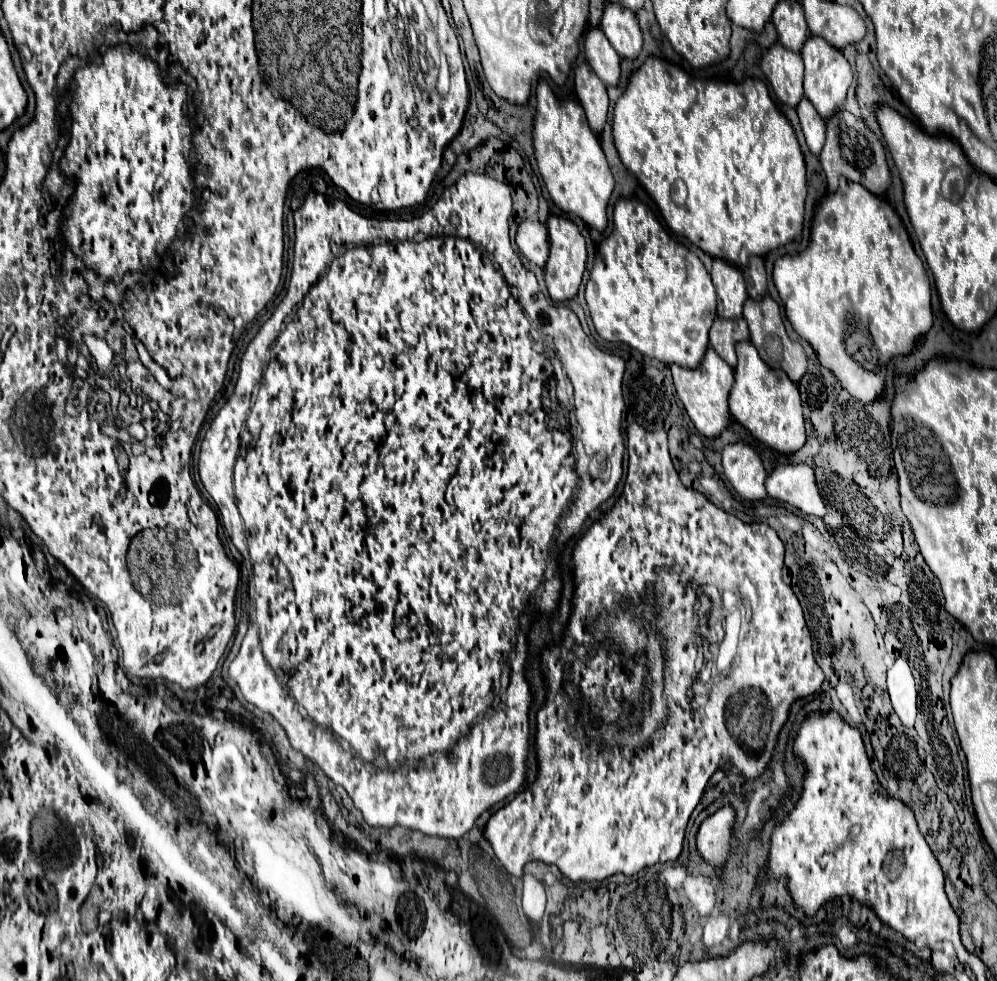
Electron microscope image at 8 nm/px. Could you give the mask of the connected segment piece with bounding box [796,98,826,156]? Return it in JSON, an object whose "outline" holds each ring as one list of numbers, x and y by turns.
{"outline":[[802,100,798,104,798,116,800,116,800,124,802,124,802,132,804,132,804,138,806,138,806,144,810,148,810,152,814,156,820,154,822,150,822,144,824,144,824,130,826,130,826,122,824,118,818,116,816,108,810,104,810,100]]}

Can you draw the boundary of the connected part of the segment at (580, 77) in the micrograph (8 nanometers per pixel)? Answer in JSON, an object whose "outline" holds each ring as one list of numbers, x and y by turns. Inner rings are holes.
{"outline":[[580,64,574,74,574,90,576,90,580,106,586,112,592,132,600,134,608,114,606,86,602,84,602,80,598,80,596,72,588,64]]}

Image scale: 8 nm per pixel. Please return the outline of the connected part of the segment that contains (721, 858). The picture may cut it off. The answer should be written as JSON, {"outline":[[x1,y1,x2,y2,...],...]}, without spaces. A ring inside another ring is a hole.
{"outline":[[724,806,712,816,708,816,698,828,696,846,700,854,714,868,722,868,726,864,726,858,730,852,732,826,734,826,734,810,730,806]]}

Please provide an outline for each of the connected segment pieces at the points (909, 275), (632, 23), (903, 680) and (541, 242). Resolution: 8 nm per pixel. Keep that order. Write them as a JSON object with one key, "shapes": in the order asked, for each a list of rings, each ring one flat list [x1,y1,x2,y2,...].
{"shapes":[[[858,182,842,184,836,194,820,202,812,222,810,246,786,260,776,260,774,284,792,328,814,348,820,364,834,374,840,388,864,404,882,394,882,368,894,356,908,356,916,340,932,326,930,282,900,216,884,198,874,196]],[[606,4,600,22,602,32,622,58,634,60,642,50,642,30,638,26,636,14,620,4]],[[896,658,892,668,886,672,888,696,894,706,894,712,900,716,904,726,914,726,918,714,916,708,916,684,910,672,910,666,904,658]],[[532,218,522,220,516,230,516,244,528,262,544,268,548,260,548,230,544,222]]]}

